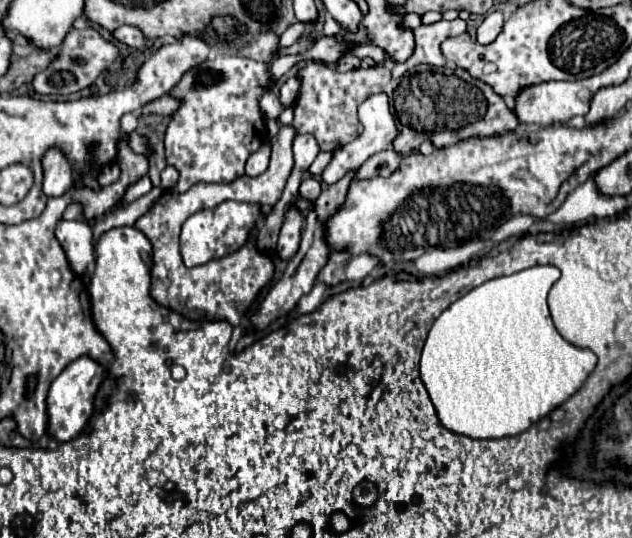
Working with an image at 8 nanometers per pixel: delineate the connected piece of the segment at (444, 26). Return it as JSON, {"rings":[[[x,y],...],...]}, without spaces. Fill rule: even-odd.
{"rings":[[[460,17],[454,21],[438,21],[432,25],[420,25],[414,29],[414,37],[416,37],[416,53],[404,61],[404,63],[396,63],[392,67],[392,77],[402,77],[406,71],[410,71],[412,67],[426,63],[426,65],[436,65],[436,67],[444,67],[446,59],[440,53],[440,45],[444,39],[448,37],[456,37],[460,33],[466,31],[466,21],[462,21]]]}

